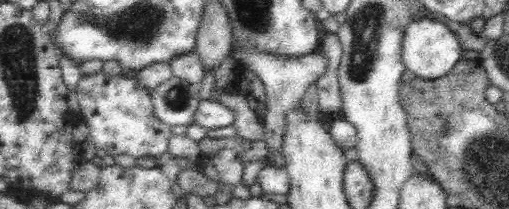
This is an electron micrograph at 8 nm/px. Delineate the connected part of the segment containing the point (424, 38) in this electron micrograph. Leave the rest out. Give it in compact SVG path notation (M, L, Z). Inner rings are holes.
M424 17L413 22L403 38L403 63L407 70L426 80L448 74L462 59L463 49L457 36L443 22Z

